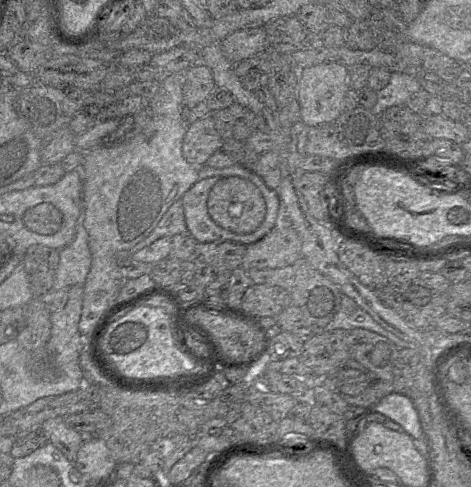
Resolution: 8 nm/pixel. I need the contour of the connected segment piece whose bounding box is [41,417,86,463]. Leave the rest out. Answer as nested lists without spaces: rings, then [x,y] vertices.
[[[56,417],[46,420],[41,429],[50,443],[57,447],[71,462],[75,462],[78,450],[86,436],[69,427],[65,417]]]

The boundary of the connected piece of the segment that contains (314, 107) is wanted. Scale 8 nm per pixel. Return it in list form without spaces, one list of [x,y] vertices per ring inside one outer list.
[[[326,61],[299,69],[297,101],[301,121],[308,127],[333,124],[345,111],[345,97],[350,89],[350,69],[339,62]]]

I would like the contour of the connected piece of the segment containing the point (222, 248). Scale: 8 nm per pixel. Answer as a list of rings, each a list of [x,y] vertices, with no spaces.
[[[238,242],[197,243],[197,259],[218,272],[232,272],[242,267],[247,245]]]

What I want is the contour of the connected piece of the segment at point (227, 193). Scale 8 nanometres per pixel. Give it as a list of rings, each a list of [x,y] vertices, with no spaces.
[[[237,176],[219,179],[209,192],[207,210],[211,219],[220,227],[239,235],[250,234],[257,230],[266,216],[266,202],[250,180]]]

